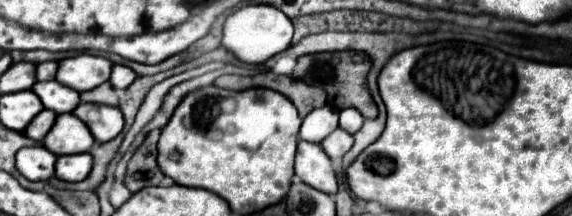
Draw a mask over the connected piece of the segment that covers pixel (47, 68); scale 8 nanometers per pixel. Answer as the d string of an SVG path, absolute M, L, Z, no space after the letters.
M42 62L36 66L36 80L54 80L58 62Z

